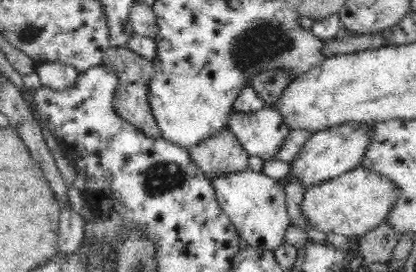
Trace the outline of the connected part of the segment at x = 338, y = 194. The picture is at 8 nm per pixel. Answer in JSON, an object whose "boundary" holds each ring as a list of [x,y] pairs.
{"boundary":[[[363,166],[353,168],[336,178],[307,187],[300,208],[306,222],[324,234],[342,234],[348,239],[364,236],[385,222],[389,210],[397,199],[396,187],[387,176],[366,170]]]}

